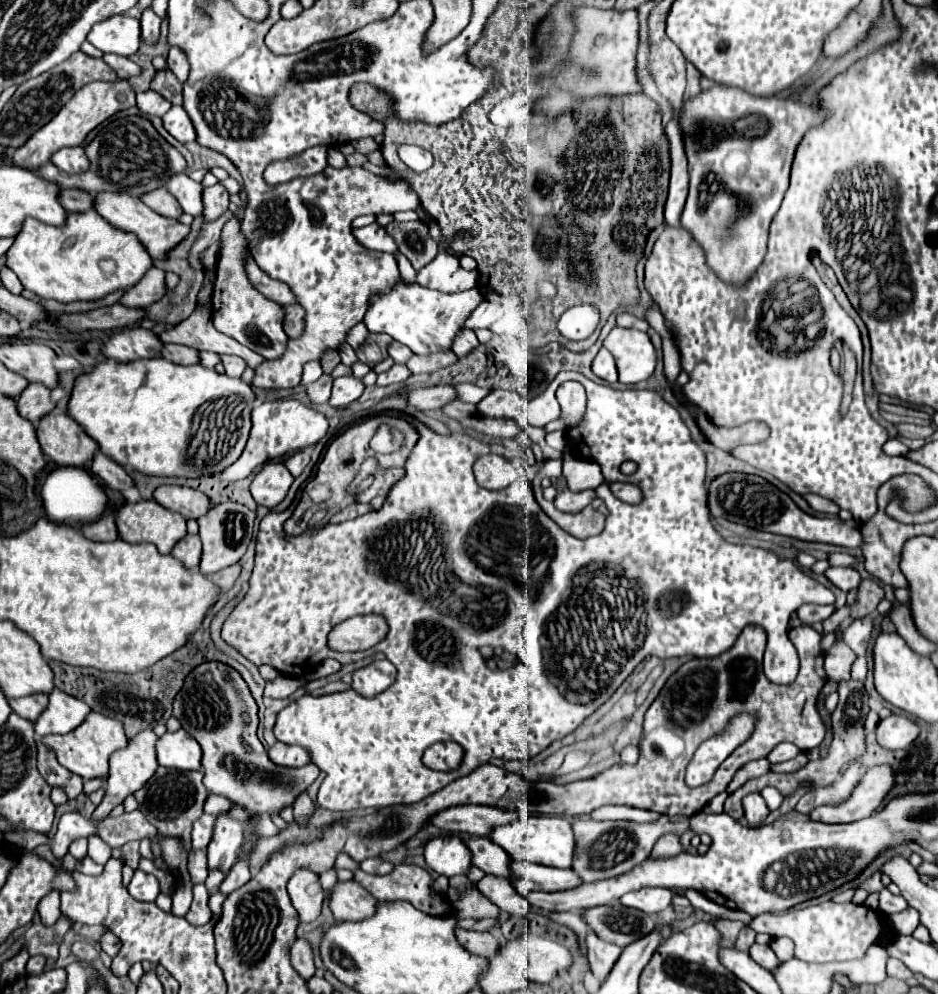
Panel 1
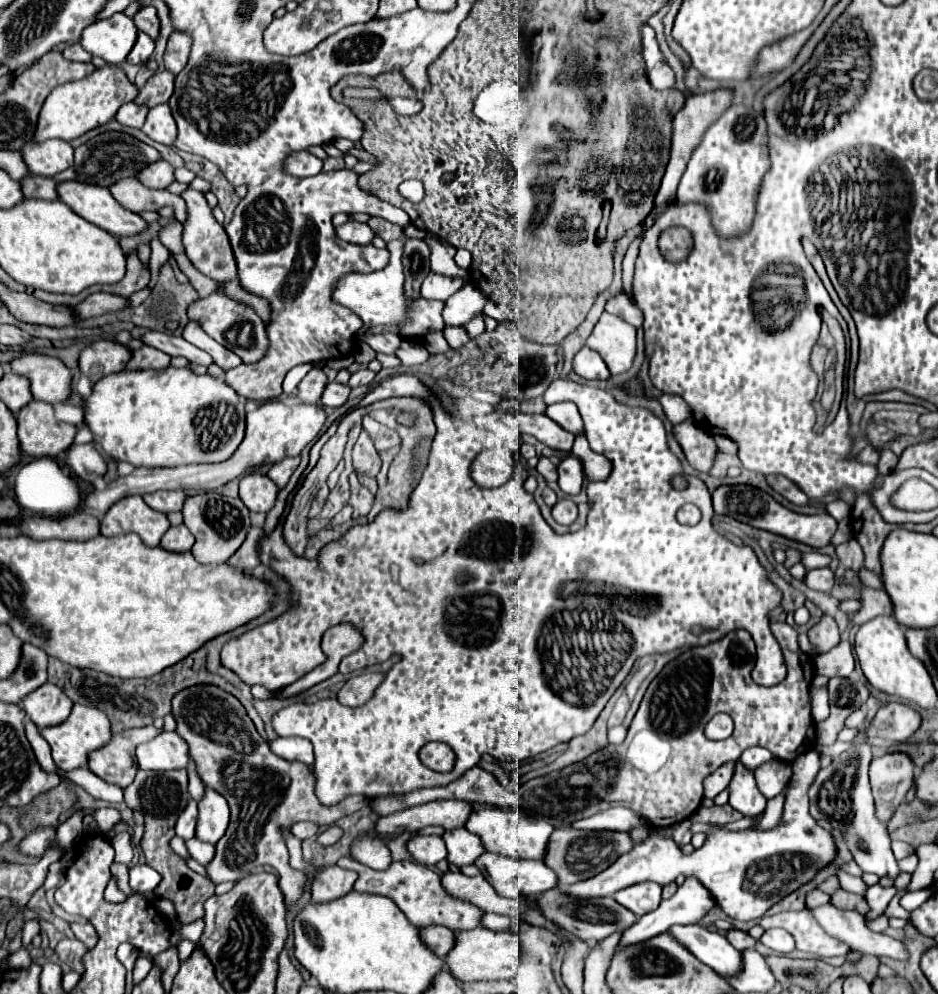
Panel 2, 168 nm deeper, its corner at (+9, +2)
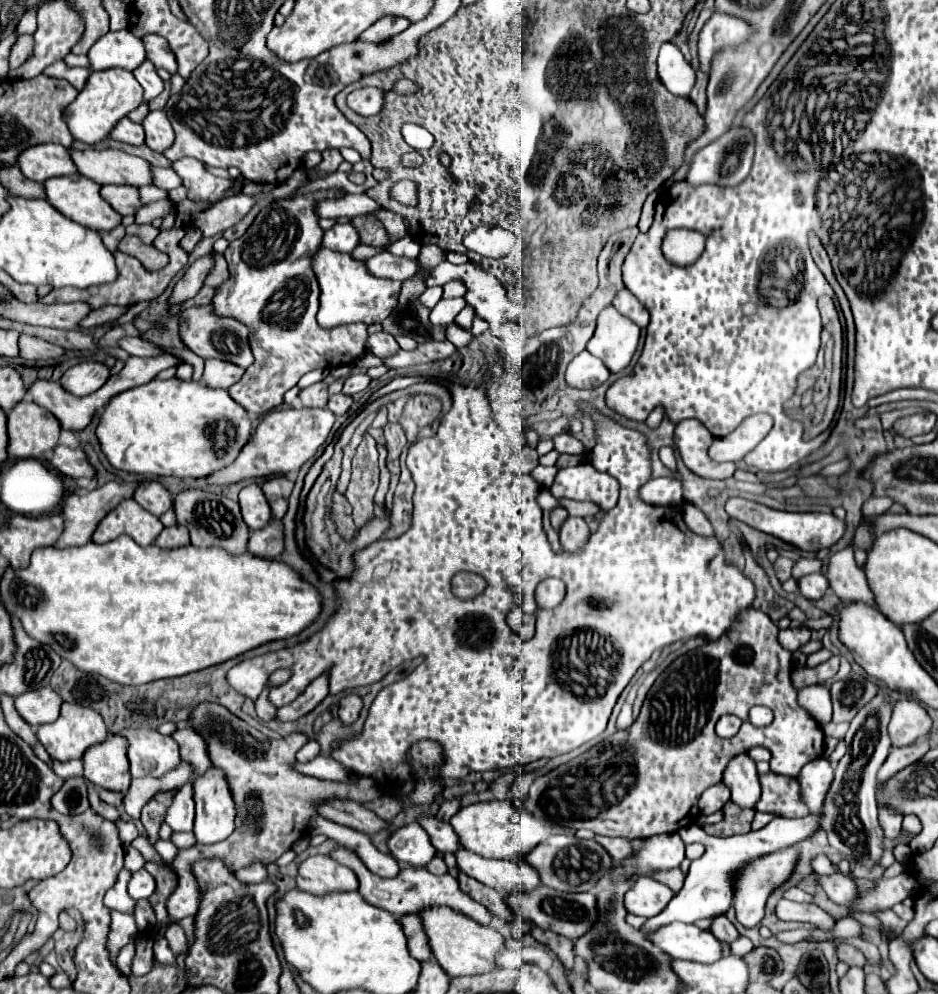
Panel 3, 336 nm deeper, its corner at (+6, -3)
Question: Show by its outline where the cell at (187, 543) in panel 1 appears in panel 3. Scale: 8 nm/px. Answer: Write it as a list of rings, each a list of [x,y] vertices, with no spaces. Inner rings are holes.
[[[170,526],[164,528],[156,542],[156,546],[160,548],[178,548],[178,546],[186,546],[188,544],[188,530],[184,530],[184,526]]]

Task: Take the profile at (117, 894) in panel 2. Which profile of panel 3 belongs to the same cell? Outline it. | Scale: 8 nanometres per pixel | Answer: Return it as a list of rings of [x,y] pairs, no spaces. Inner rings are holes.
[[[112,910],[112,924],[110,924],[106,948],[110,952],[110,960],[112,960],[114,966],[116,966],[116,958],[120,954],[122,946],[134,942],[136,934],[138,934],[138,930],[136,930],[136,924],[134,924],[134,916]]]

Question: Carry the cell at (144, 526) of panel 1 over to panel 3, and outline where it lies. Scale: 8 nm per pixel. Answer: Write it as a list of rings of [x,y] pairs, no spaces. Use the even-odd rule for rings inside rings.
[[[124,500],[112,512],[108,512],[108,516],[102,518],[96,532],[92,534],[92,542],[104,544],[118,538],[120,534],[126,534],[140,546],[150,546],[162,528],[164,526],[160,520],[140,504],[134,500]]]

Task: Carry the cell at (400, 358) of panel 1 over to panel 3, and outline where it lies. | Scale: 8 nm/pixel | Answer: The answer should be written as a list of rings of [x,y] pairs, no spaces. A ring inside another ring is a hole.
[[[386,332],[370,334],[366,348],[368,348],[374,356],[378,356],[378,358],[394,356],[394,354],[400,350],[400,346],[398,346],[398,342],[394,340],[394,336],[390,336],[390,334],[386,334]]]

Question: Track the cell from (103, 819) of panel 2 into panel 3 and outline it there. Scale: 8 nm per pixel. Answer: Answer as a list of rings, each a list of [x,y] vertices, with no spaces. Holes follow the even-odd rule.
[[[120,820],[118,826],[120,826],[120,840],[122,840],[122,842],[132,842],[132,840],[138,836],[138,830],[136,830],[134,822],[124,822],[124,820]]]

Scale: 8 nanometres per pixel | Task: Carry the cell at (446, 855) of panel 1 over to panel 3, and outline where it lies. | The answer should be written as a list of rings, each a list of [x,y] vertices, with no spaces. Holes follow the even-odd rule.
[[[416,822],[394,830],[386,844],[396,860],[412,866],[426,866],[426,862],[436,856],[436,850],[432,850],[432,844],[428,842],[428,834],[424,834]]]

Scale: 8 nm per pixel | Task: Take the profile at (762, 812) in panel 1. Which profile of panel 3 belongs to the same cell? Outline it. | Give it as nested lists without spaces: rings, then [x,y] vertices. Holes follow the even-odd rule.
[[[746,754],[734,756],[722,774],[722,782],[730,788],[732,802],[744,808],[754,808],[754,804],[760,798],[760,782],[756,764],[750,756]]]

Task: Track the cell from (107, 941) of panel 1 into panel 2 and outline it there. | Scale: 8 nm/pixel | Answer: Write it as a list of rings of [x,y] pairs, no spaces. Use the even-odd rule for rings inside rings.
[[[71,923],[71,929],[73,929],[73,933],[75,933],[75,937],[81,941],[81,943],[85,943],[89,949],[93,949],[95,945],[97,945],[97,931],[95,931],[95,927],[91,925],[91,923],[85,923],[85,925],[79,925],[79,923]]]

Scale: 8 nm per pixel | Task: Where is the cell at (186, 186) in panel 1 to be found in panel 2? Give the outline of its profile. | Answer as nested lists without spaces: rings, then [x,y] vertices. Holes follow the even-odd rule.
[[[157,161],[149,167],[145,167],[137,179],[143,181],[143,185],[151,187],[151,189],[167,189],[173,181],[175,181],[175,173],[173,173],[173,165],[167,161]]]

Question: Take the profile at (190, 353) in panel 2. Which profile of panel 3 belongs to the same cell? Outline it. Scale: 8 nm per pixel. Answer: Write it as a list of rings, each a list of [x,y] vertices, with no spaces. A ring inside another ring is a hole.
[[[124,336],[118,340],[118,346],[122,350],[126,350],[130,356],[158,356],[162,354],[152,342],[144,340],[144,338],[130,338],[130,336]]]

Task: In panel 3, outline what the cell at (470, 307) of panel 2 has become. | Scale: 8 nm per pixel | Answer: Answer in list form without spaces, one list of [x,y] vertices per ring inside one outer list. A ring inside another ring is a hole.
[[[440,298],[440,302],[430,310],[430,322],[432,324],[452,324],[456,314],[464,308],[466,300],[464,298],[454,298],[454,300],[446,300]]]

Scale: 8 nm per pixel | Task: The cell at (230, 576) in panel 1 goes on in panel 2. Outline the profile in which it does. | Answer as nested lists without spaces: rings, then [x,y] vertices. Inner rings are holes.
[[[253,527],[247,535],[247,539],[243,541],[243,545],[235,551],[235,555],[231,555],[227,559],[227,565],[239,569],[241,573],[249,573],[253,567],[259,565],[259,557],[257,557],[257,541],[261,539],[263,529]]]

